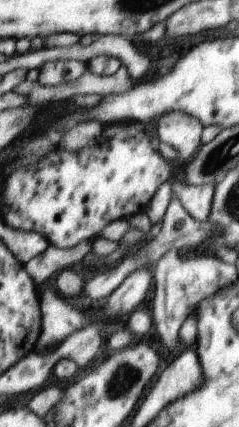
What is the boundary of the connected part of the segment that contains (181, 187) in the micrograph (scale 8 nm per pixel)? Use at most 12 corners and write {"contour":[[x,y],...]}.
{"contour":[[172,182],[172,196],[197,222],[209,220],[214,186]]}

